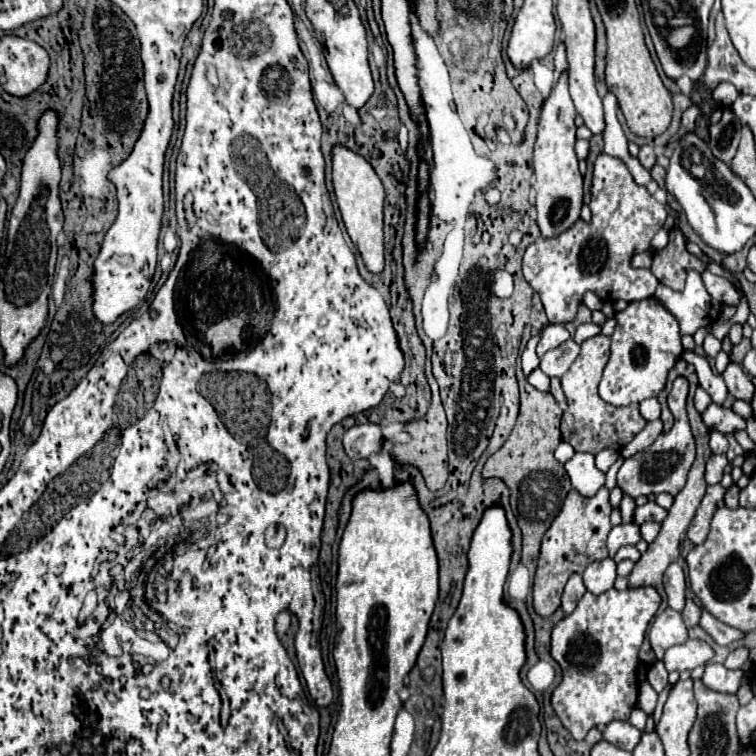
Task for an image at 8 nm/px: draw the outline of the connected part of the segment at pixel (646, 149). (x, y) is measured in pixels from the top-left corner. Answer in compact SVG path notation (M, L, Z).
M642 145L640 153L638 153L638 159L640 159L640 163L646 169L652 169L652 165L656 163L656 151L654 151L654 147L652 145Z

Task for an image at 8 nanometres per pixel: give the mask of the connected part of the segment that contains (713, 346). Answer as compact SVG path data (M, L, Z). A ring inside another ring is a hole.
M708 333L706 339L704 339L704 353L706 353L706 357L716 357L718 351L720 351L720 341L712 333Z

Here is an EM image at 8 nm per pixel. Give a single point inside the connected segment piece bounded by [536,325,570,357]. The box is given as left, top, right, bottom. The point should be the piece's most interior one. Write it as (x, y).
(554, 335)

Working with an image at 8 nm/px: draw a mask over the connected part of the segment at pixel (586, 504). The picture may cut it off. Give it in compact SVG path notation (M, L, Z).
M602 487L594 497L582 497L578 491L570 491L564 499L560 515L554 519L552 527L542 539L538 569L534 577L534 609L538 615L548 617L560 607L560 595L570 575L584 573L584 569L598 559L608 557L606 535L612 529L610 525L610 501L608 489Z

